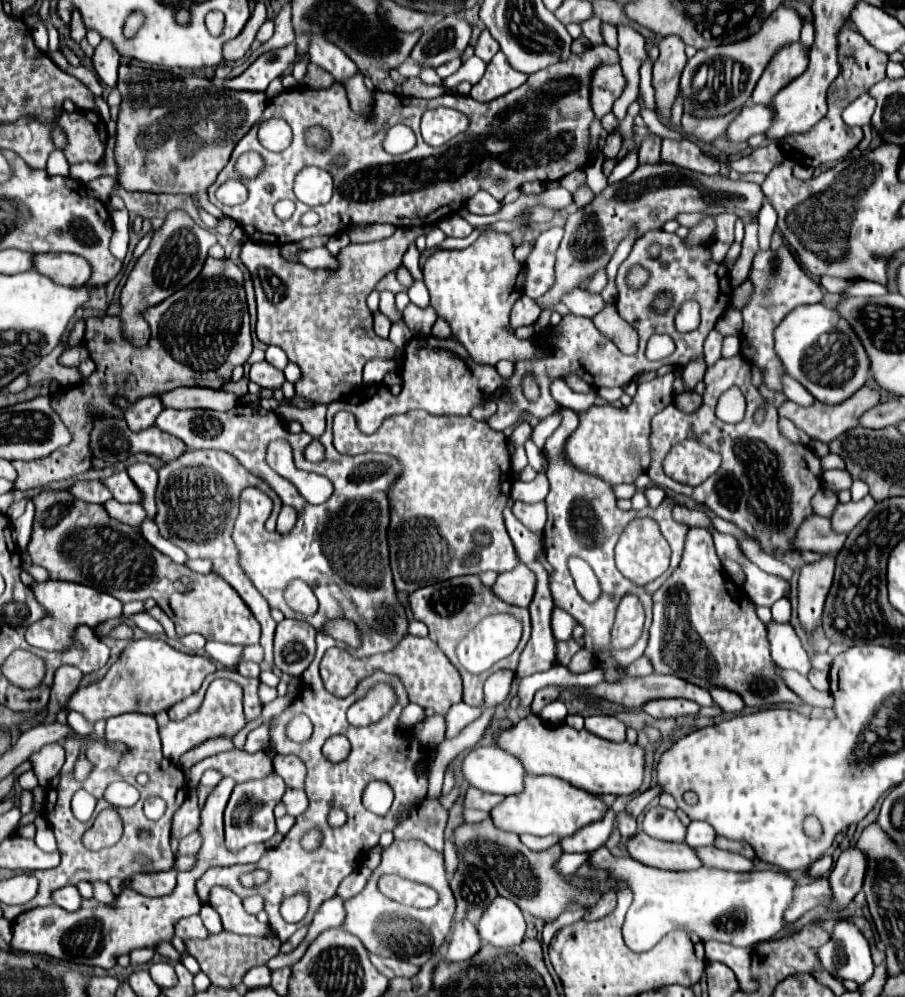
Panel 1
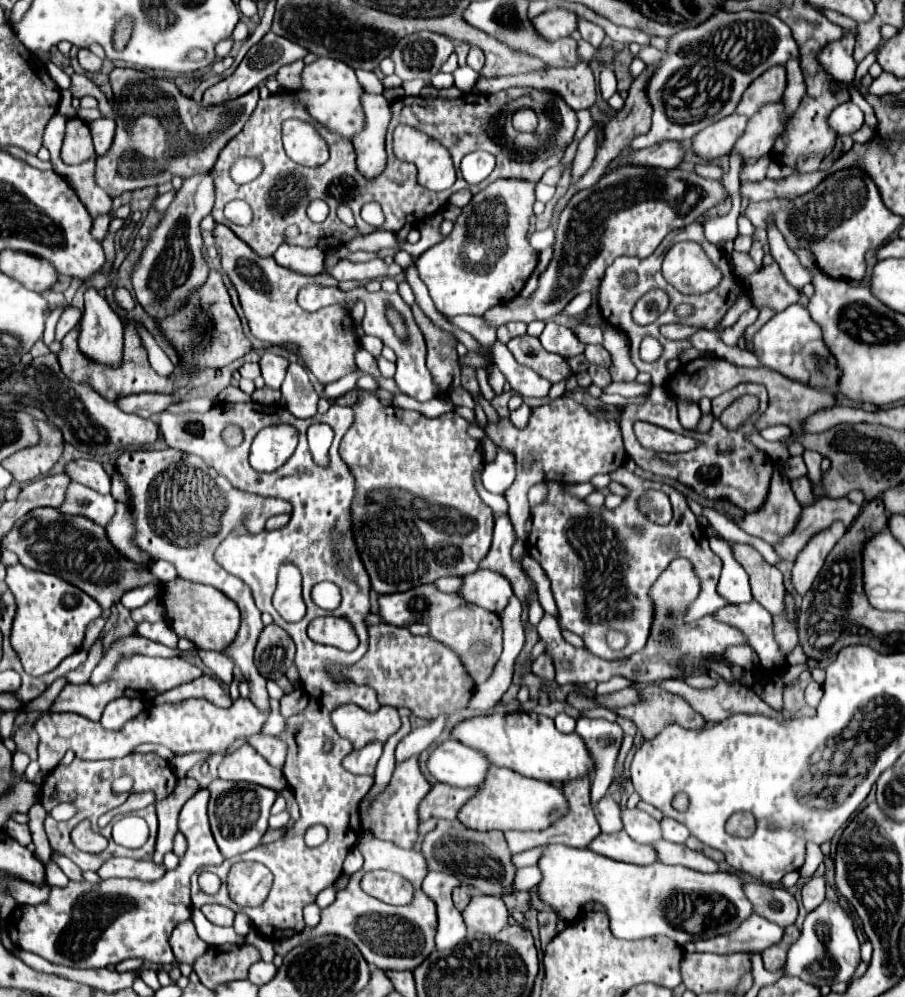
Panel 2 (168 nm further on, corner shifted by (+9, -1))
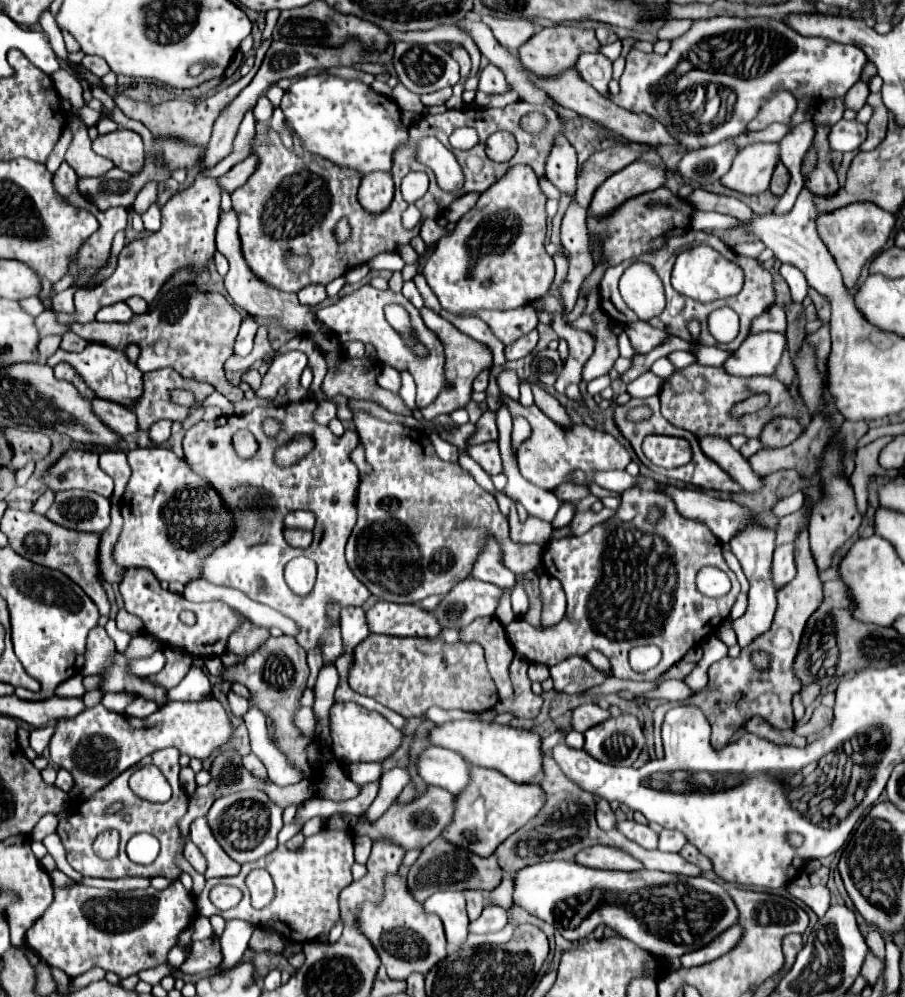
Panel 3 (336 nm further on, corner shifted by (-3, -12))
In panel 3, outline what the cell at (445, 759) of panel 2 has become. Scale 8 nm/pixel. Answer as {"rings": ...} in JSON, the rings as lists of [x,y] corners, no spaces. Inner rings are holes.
{"rings":[[[429,746],[425,748],[417,760],[417,774],[425,780],[425,784],[433,784],[445,788],[447,792],[461,792],[469,780],[469,764],[457,756],[457,752],[447,748]]]}

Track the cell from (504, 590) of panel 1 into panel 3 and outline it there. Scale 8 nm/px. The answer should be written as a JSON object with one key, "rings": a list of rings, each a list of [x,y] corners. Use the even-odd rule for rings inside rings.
{"rings":[[[467,578],[457,582],[449,594],[441,598],[433,610],[433,616],[439,620],[443,630],[463,628],[473,622],[473,618],[493,616],[499,596],[501,588],[475,578]]]}

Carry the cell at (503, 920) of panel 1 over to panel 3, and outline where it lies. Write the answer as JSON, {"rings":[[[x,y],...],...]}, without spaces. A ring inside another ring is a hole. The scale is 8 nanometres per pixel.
{"rings":[[[487,906],[483,914],[469,924],[469,932],[473,934],[487,934],[487,932],[497,932],[507,924],[507,912],[503,908]]]}

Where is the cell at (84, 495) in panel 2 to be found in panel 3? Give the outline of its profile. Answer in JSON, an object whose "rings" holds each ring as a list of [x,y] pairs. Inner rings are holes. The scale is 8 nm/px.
{"rings":[[[65,490],[55,492],[55,500],[45,516],[69,530],[103,532],[109,526],[109,510],[109,500],[95,492]]]}

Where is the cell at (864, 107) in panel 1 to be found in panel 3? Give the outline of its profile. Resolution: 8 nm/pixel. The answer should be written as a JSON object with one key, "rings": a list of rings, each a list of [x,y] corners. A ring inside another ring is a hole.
{"rings":[[[839,120],[835,126],[831,126],[829,132],[829,146],[837,152],[851,152],[857,150],[863,140],[867,138],[867,126],[857,120]]]}

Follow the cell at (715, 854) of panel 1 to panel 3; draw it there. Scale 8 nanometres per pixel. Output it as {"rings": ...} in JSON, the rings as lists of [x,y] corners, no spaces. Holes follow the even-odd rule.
{"rings":[[[545,754],[545,764],[543,764],[543,776],[539,780],[539,786],[545,792],[545,804],[539,810],[535,818],[531,818],[523,828],[519,828],[513,836],[509,836],[503,844],[497,846],[497,862],[503,872],[513,874],[529,864],[537,864],[541,860],[573,860],[573,856],[589,848],[593,844],[603,844],[603,846],[613,846],[619,850],[625,850],[631,854],[635,860],[643,864],[647,870],[661,870],[661,872],[671,872],[671,874],[687,874],[687,876],[697,876],[701,870],[681,858],[679,854],[669,854],[669,852],[657,852],[657,850],[645,850],[631,840],[627,840],[621,832],[603,832],[597,822],[595,822],[595,796],[577,788],[571,780],[565,780],[561,776],[561,770],[557,768],[555,760]]]}

